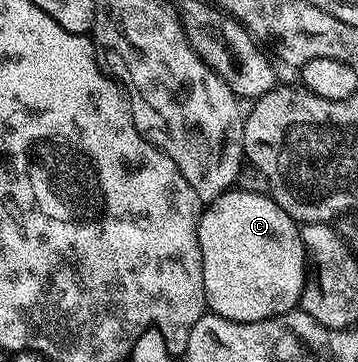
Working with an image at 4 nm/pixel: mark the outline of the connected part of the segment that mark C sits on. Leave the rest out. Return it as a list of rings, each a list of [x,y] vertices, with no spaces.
[[[239,188],[228,190],[222,197],[203,207],[196,231],[198,244],[202,248],[204,297],[211,313],[235,322],[257,322],[299,307],[306,281],[306,259],[300,226],[272,197]]]

